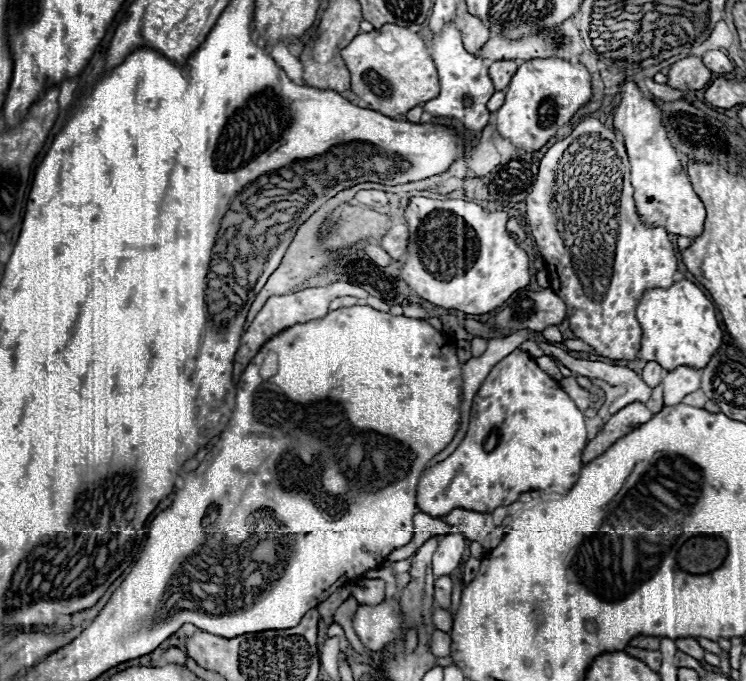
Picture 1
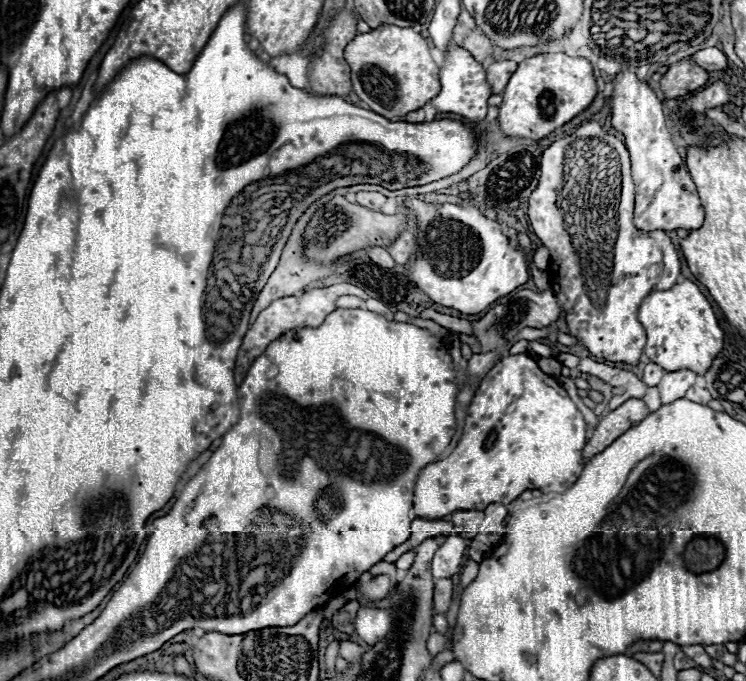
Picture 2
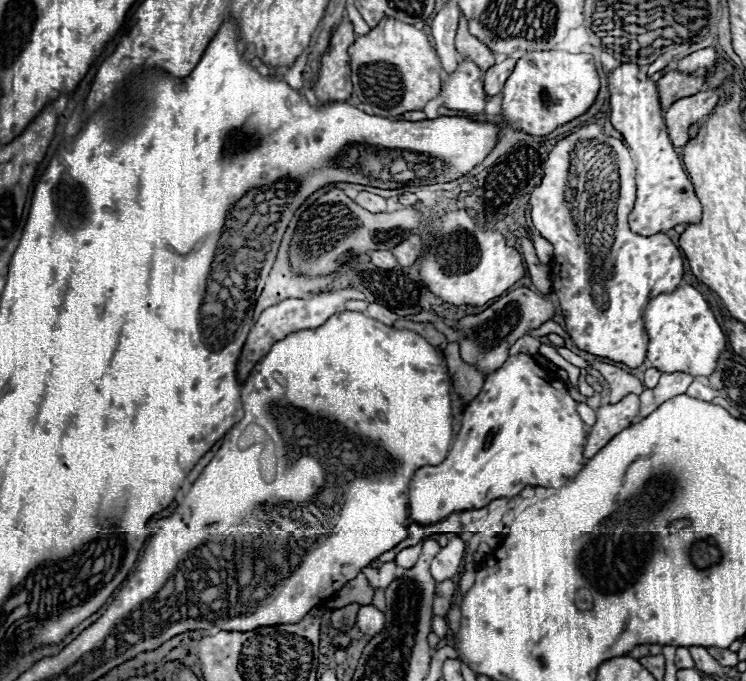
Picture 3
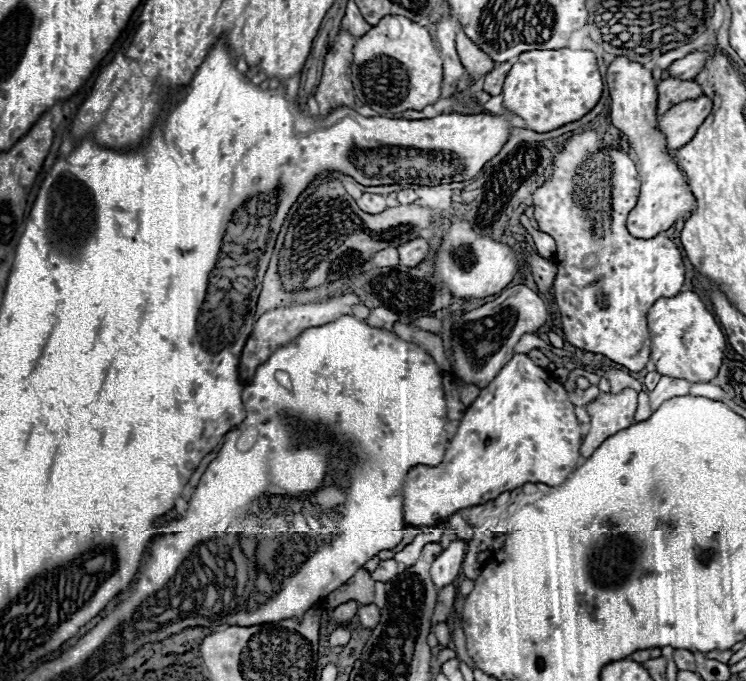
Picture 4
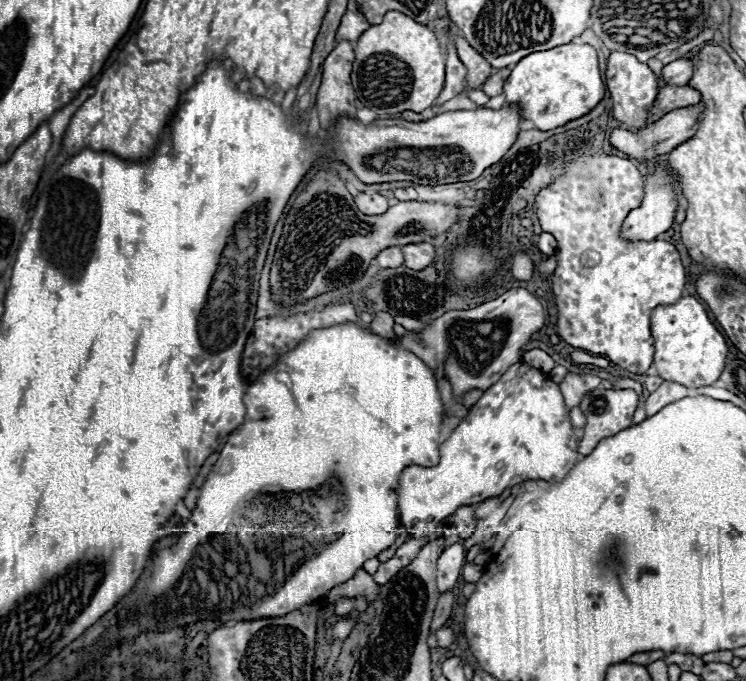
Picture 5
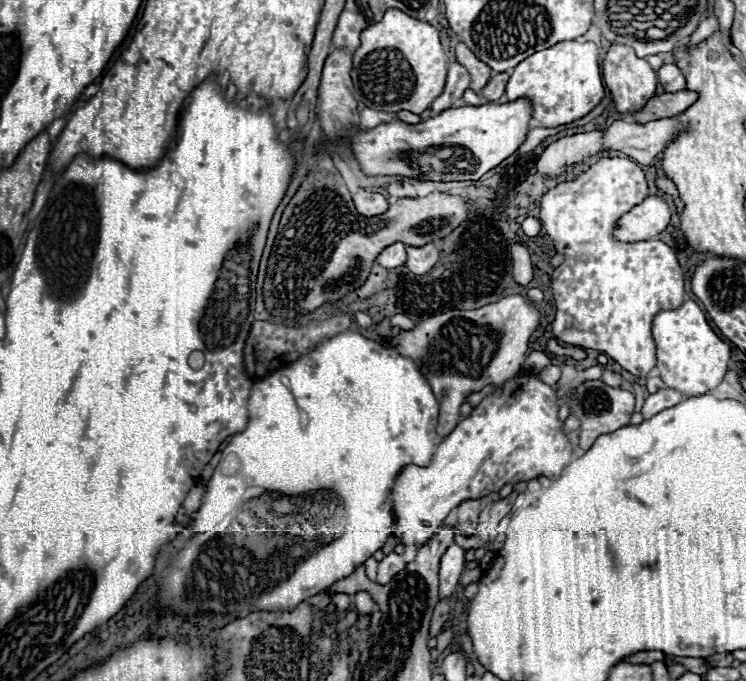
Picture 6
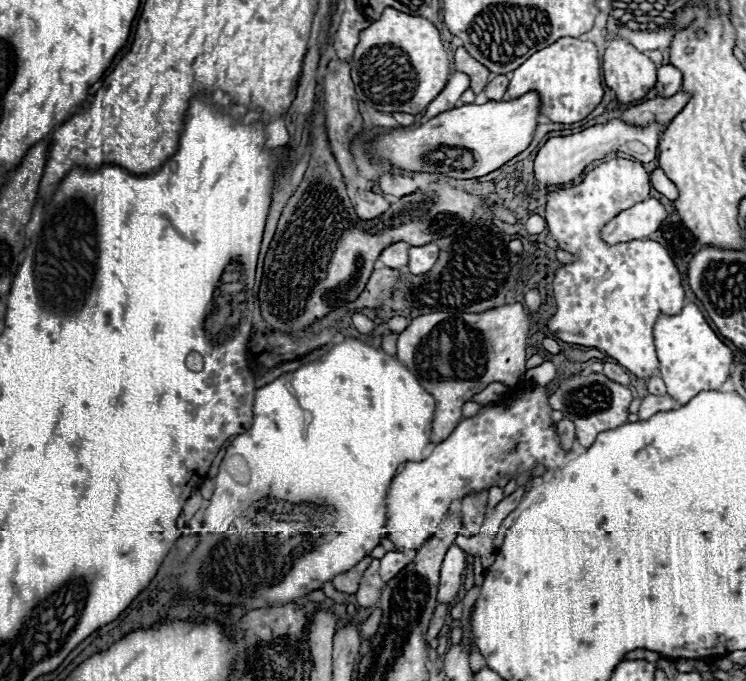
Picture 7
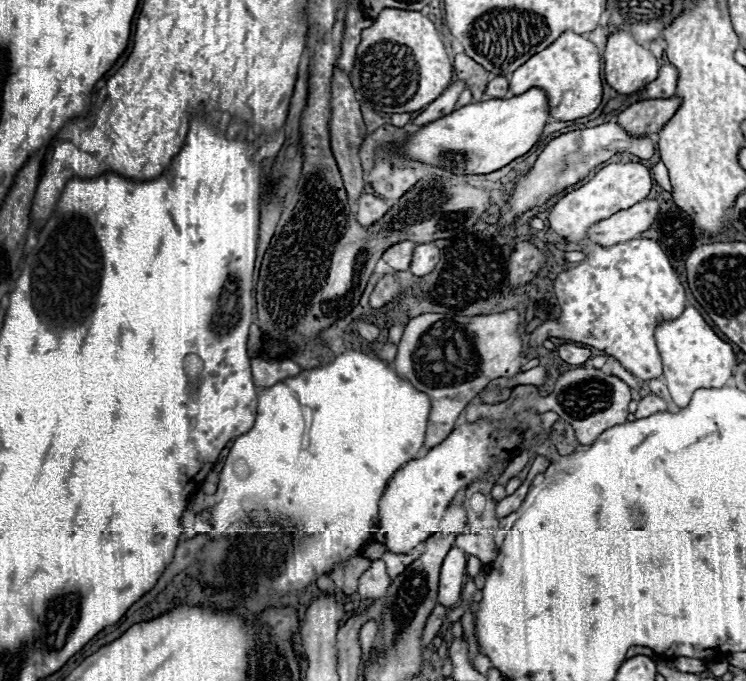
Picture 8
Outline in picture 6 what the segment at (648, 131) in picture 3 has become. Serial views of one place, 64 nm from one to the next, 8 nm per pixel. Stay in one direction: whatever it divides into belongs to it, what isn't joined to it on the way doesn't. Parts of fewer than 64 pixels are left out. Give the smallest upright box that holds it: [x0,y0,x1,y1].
[604,44,670,242]

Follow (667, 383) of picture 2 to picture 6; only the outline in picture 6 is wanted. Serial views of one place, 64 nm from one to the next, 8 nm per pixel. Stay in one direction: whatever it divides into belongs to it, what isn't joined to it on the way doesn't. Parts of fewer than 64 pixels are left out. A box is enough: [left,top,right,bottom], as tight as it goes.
[642,388,684,418]

